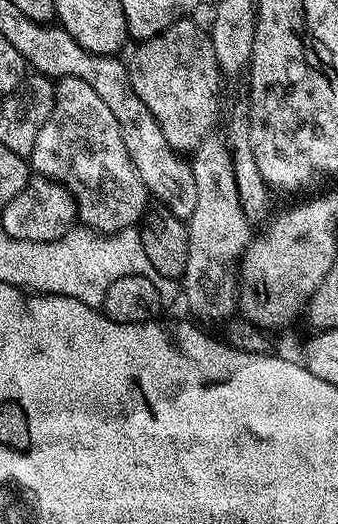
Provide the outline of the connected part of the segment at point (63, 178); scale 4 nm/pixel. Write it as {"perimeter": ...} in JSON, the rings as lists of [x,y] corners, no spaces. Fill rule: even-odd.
{"perimeter":[[[63,76],[56,84],[53,109],[48,109],[43,126],[35,138],[33,153],[27,158],[32,171],[38,177],[55,180],[69,189],[77,201],[77,215],[84,227],[102,234],[134,227],[145,215],[151,196],[127,154],[127,146],[123,146],[123,134],[119,130],[119,122],[115,122],[115,114],[111,114],[107,102],[87,82],[83,82],[83,78]]]}

